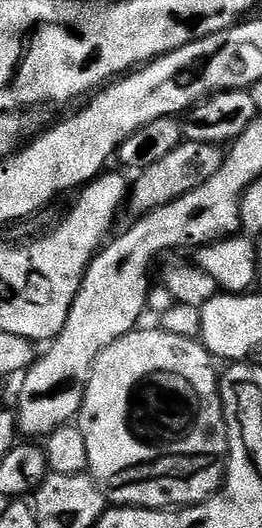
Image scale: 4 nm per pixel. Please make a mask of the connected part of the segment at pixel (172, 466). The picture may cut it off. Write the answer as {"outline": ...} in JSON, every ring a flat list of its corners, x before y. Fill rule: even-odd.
{"outline":[[162,327,155,329,136,328,135,332,117,339,97,359,85,391,83,406,77,418,81,435,85,435,85,448,89,450,89,475,99,485,99,490,107,496,108,502,115,507,132,509,170,509,172,511,206,501,223,486,227,475,227,454,231,452,227,438,227,416,223,414,223,397,219,394,220,374,215,374,216,362,206,347,198,340,169,335]]}

